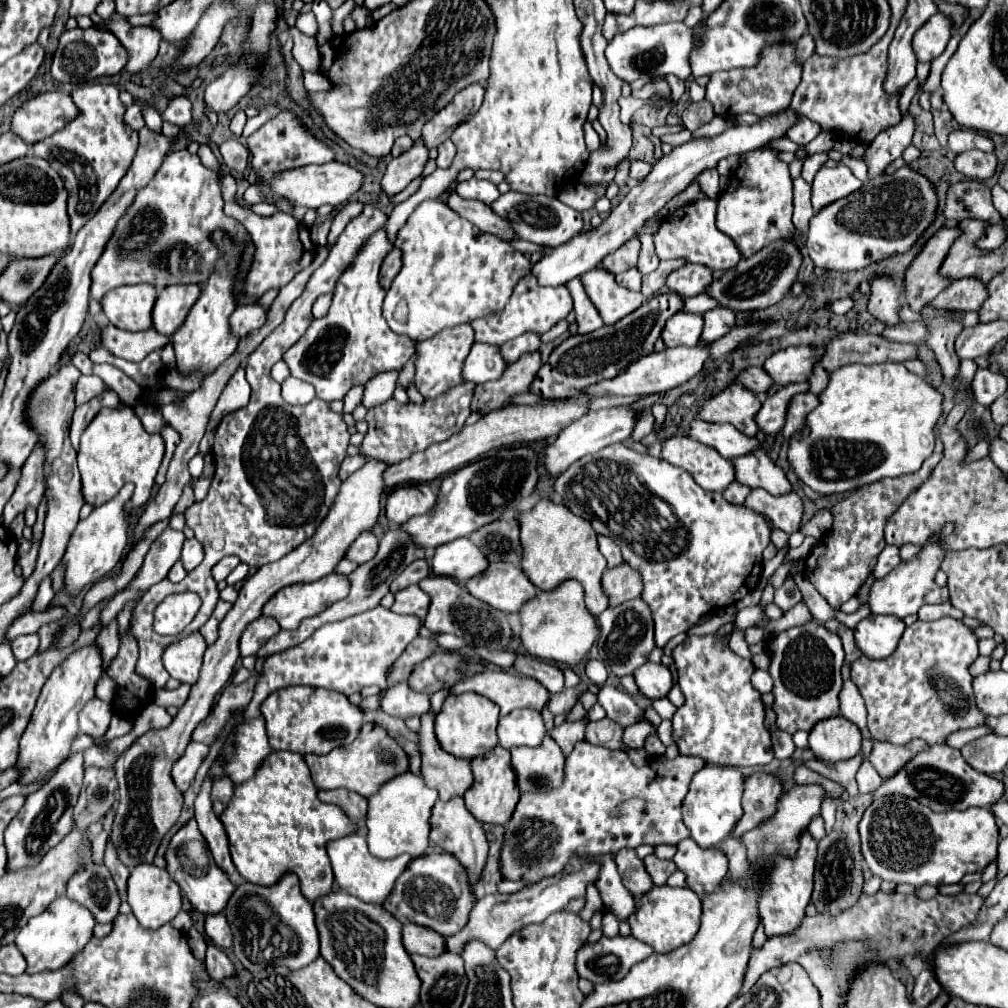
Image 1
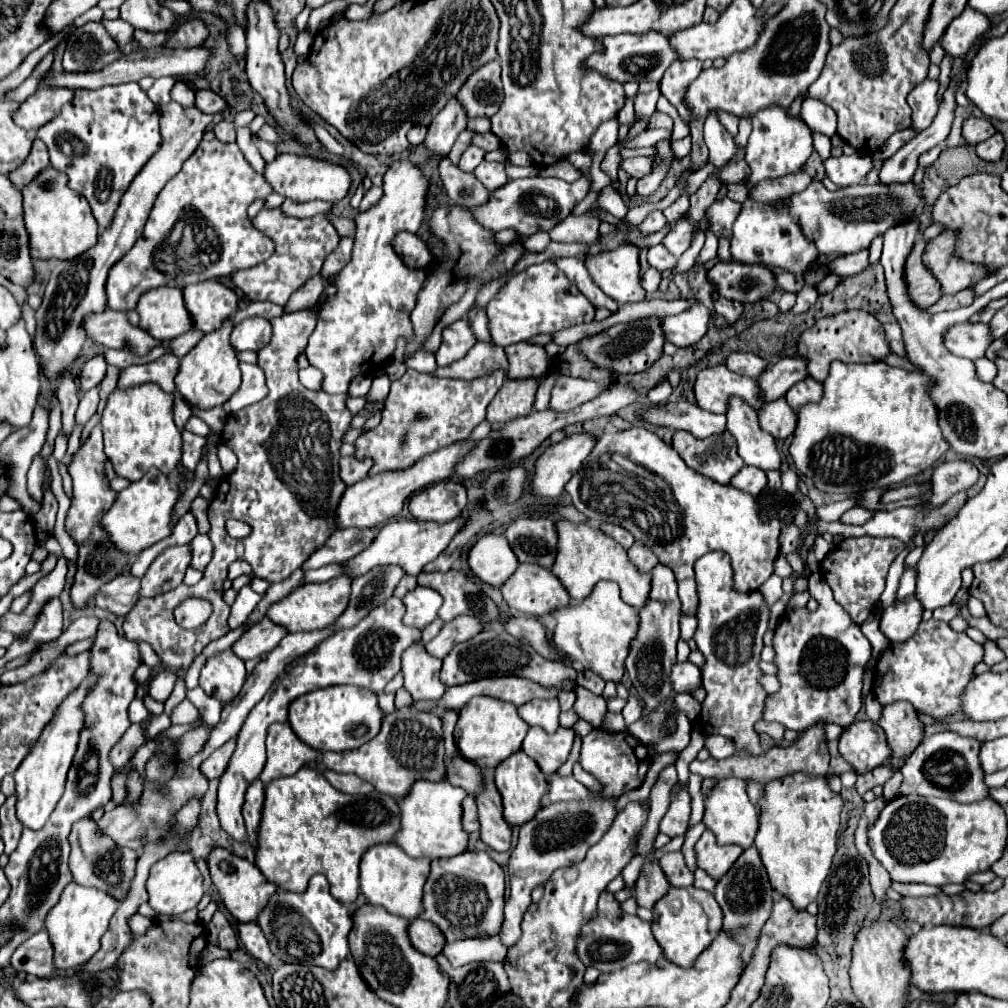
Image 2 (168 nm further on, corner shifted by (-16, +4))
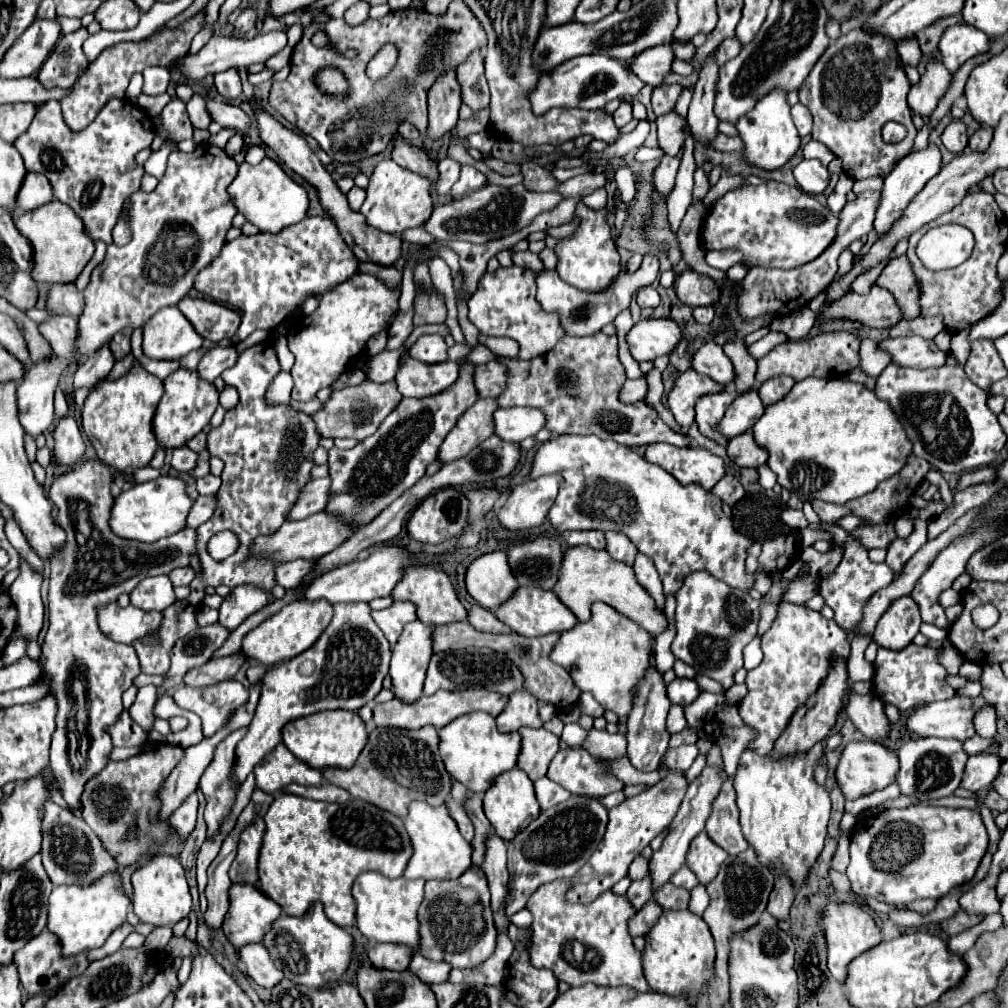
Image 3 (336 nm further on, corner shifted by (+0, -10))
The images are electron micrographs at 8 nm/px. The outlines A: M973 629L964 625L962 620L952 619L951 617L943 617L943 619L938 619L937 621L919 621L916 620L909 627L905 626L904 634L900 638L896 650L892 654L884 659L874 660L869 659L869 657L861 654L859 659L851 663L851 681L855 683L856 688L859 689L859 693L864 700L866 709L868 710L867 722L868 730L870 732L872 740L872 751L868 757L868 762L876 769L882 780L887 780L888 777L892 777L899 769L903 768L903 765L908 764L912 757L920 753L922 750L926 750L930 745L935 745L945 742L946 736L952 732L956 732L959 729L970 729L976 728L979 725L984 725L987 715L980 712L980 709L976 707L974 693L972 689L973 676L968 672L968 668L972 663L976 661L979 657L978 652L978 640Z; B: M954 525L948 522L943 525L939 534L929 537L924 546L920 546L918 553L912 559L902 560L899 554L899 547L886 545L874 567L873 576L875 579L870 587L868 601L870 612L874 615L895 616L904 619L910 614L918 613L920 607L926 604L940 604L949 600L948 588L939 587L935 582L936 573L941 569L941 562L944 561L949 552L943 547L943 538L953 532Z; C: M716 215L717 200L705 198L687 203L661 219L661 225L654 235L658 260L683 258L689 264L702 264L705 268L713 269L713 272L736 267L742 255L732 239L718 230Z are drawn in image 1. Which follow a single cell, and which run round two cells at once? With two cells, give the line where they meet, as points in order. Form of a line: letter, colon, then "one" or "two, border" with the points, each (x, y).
A: two, border (872, 740), (876, 738), (901, 744), (918, 738), (929, 745)
B: two, border (902, 560), (886, 574), (876, 579)
C: one

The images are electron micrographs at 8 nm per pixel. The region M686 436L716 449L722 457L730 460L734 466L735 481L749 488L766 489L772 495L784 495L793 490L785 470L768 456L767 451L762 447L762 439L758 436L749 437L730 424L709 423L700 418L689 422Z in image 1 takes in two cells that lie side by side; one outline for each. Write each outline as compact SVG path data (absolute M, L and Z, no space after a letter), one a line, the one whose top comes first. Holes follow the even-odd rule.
M700 418L689 422L686 436L716 449L728 460L747 456L762 447L758 436L749 437L730 424L709 423Z
M761 447L747 456L730 460L734 466L735 481L749 488L760 487L772 495L784 495L792 491L785 470L779 467Z

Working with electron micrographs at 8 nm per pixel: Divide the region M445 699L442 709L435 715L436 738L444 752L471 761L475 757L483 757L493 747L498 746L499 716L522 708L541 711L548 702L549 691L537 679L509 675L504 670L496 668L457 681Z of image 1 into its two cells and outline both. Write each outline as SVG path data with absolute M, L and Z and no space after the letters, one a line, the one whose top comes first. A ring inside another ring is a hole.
M488 669L487 671L477 673L473 677L465 678L457 681L450 689L449 696L461 695L464 692L478 693L493 701L499 708L499 716L508 715L508 713L515 711L515 709L534 709L541 711L549 699L549 691L543 687L537 679L528 676L514 676L509 675L502 669Z
M473 692L447 696L445 699L442 709L435 715L435 734L444 752L471 761L498 746L499 708L493 701Z

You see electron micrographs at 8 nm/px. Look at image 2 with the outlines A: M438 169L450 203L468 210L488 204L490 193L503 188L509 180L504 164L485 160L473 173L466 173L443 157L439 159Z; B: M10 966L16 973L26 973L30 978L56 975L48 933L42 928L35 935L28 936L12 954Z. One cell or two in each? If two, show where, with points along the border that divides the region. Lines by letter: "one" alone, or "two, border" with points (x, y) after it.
A: two, border (472, 174), (481, 183), (491, 191)
B: one

